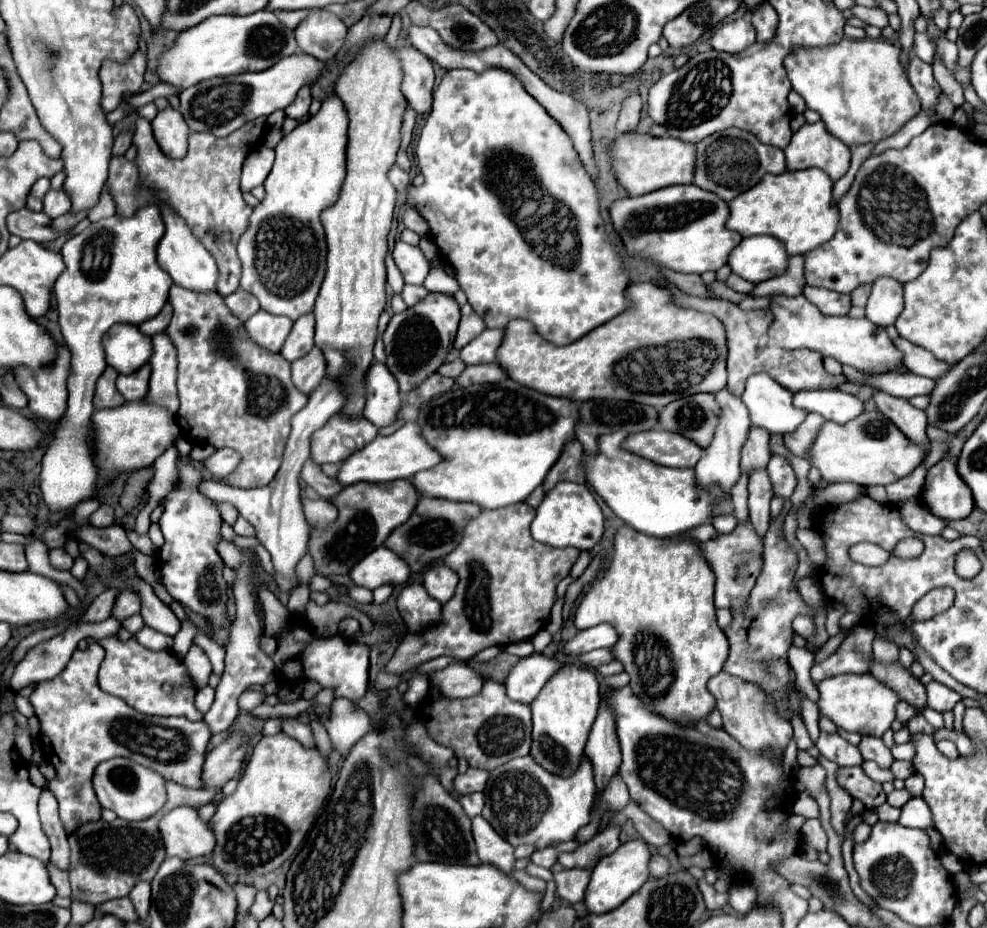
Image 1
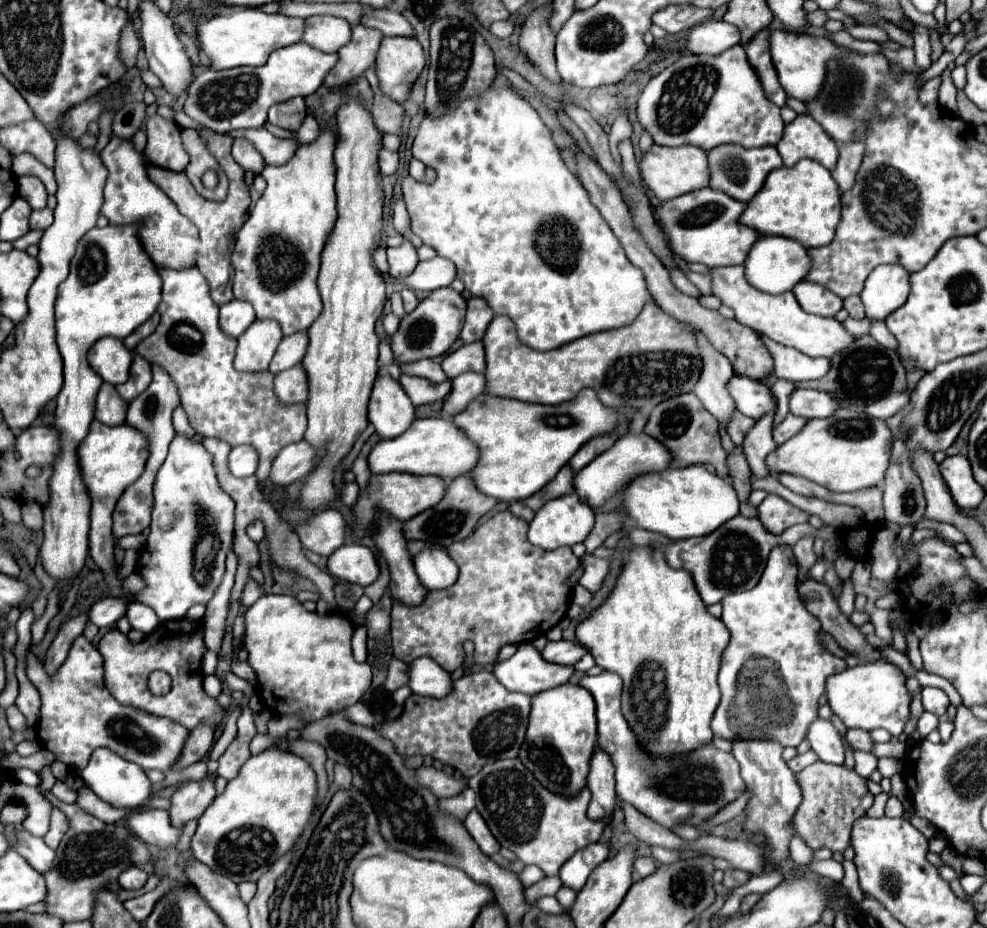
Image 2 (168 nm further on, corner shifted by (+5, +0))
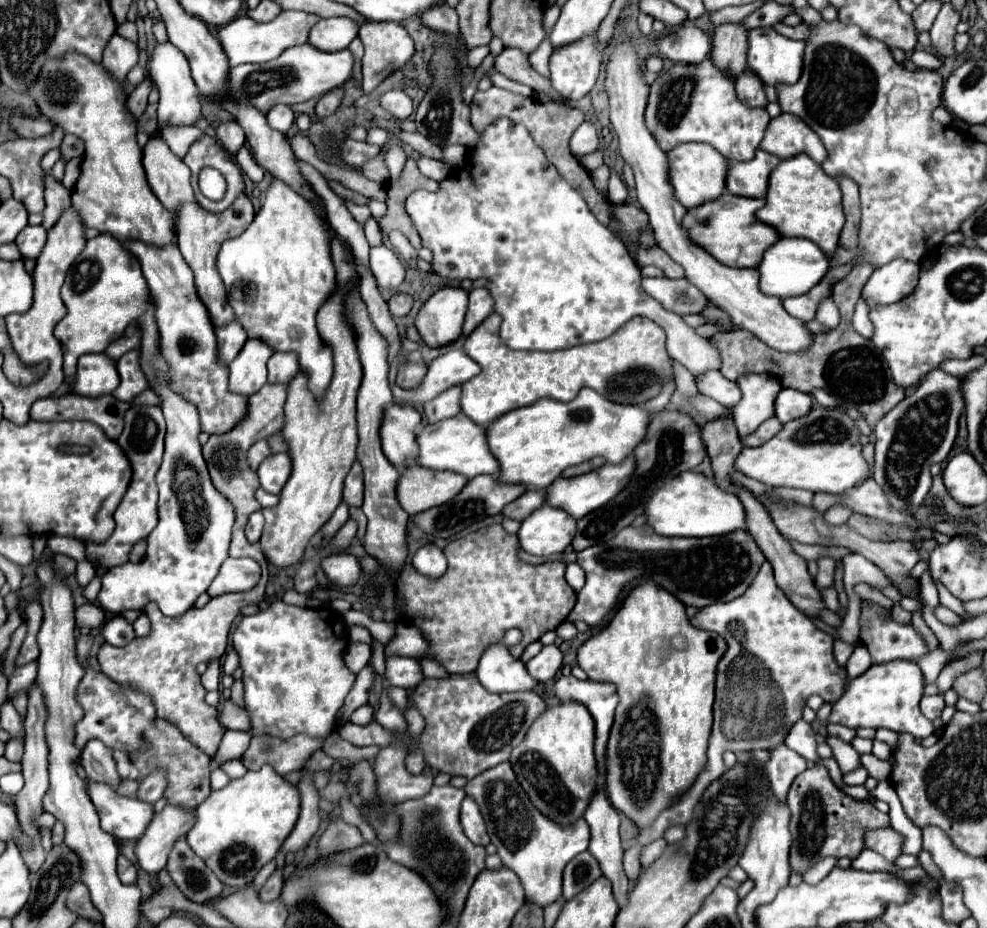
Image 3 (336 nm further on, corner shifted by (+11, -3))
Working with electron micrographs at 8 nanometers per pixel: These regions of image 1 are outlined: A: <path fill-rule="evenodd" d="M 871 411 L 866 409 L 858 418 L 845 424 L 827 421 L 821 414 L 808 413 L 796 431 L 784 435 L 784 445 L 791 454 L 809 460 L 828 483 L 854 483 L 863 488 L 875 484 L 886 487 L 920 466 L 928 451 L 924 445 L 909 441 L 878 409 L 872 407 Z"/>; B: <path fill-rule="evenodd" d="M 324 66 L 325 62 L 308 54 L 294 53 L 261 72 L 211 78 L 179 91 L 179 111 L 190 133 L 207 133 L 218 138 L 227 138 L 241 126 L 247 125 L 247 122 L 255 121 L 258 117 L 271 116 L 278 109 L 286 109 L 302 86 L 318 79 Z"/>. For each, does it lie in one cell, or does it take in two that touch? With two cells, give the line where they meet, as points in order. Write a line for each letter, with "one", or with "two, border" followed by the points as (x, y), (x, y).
A: two, border (826, 420), (812, 442), (809, 459)
B: one

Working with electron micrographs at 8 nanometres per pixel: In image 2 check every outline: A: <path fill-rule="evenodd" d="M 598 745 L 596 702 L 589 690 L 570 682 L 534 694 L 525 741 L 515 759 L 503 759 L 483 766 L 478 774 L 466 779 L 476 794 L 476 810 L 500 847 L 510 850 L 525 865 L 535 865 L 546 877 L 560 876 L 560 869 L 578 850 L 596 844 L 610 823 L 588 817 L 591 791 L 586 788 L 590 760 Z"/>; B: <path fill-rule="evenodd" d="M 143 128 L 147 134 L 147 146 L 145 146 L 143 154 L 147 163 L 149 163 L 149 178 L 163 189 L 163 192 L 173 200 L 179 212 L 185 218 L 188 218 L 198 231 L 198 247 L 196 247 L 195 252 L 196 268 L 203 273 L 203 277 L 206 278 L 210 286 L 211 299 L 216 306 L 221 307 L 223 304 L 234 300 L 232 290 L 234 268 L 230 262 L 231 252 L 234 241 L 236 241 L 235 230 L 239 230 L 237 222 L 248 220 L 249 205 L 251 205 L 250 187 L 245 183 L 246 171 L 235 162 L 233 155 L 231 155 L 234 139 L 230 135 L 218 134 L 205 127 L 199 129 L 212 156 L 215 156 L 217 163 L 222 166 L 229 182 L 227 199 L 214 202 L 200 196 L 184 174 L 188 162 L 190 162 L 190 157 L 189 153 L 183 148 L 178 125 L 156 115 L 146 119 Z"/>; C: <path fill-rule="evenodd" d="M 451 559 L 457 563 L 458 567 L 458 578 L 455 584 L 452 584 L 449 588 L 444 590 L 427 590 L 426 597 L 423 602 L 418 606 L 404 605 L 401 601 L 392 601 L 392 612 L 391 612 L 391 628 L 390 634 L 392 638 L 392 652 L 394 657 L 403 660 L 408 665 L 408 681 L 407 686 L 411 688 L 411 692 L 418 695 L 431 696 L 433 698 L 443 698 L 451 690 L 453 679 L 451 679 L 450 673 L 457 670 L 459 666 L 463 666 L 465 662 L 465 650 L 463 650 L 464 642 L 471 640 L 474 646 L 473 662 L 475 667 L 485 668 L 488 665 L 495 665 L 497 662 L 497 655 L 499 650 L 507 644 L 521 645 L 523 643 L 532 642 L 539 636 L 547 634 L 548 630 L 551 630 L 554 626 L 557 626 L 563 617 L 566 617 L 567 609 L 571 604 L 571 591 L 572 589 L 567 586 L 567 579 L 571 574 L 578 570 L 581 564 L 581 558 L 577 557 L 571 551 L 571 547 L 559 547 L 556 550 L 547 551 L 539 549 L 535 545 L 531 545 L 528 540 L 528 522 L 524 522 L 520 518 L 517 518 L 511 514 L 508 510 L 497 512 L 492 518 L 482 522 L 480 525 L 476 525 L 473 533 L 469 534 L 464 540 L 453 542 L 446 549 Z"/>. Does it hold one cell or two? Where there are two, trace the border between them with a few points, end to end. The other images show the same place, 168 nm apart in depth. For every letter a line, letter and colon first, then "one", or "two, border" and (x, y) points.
A: two, border (518, 756), (519, 761), (532, 775), (546, 789), (554, 793), (570, 797), (585, 788)
B: two, border (149, 164), (171, 171), (183, 172)
C: two, border (408, 665), (416, 657), (426, 655), (449, 673)

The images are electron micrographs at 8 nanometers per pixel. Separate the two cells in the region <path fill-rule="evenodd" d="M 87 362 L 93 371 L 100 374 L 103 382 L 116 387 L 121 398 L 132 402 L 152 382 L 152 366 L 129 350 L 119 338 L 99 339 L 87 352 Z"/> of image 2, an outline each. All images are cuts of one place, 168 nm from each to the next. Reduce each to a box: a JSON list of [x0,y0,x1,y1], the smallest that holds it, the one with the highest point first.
[[87,338,133,387],[116,352,152,403]]

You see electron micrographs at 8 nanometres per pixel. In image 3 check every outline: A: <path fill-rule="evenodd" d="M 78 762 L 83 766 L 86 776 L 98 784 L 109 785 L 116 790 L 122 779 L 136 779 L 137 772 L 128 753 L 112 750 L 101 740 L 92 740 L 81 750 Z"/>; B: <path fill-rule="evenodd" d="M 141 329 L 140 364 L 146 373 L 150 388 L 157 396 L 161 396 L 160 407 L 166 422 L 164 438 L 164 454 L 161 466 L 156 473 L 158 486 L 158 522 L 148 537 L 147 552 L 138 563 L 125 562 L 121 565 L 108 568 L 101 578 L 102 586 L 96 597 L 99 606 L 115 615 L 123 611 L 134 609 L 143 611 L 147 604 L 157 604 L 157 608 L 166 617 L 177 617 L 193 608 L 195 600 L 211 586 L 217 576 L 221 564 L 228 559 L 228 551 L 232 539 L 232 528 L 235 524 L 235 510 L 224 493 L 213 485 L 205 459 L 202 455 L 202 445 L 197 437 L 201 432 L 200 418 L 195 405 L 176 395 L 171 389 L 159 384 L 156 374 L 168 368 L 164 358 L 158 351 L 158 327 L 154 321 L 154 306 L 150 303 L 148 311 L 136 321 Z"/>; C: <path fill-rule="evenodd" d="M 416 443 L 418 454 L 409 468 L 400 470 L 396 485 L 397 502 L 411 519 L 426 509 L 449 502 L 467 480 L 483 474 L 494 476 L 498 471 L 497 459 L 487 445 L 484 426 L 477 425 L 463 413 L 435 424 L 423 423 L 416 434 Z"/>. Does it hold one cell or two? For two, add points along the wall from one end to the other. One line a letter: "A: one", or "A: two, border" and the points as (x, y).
A: two, border (112, 750), (112, 756), (116, 764), (115, 768), (122, 778)
B: one
C: two, border (412, 463), (434, 471), (458, 472), (468, 479)

